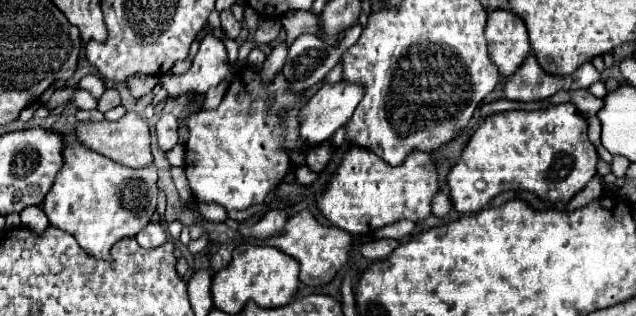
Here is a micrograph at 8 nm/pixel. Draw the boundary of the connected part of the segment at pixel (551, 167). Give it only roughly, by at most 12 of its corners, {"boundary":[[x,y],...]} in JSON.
{"boundary":[[574,104],[488,116],[448,172],[458,212],[568,202],[596,174]]}

